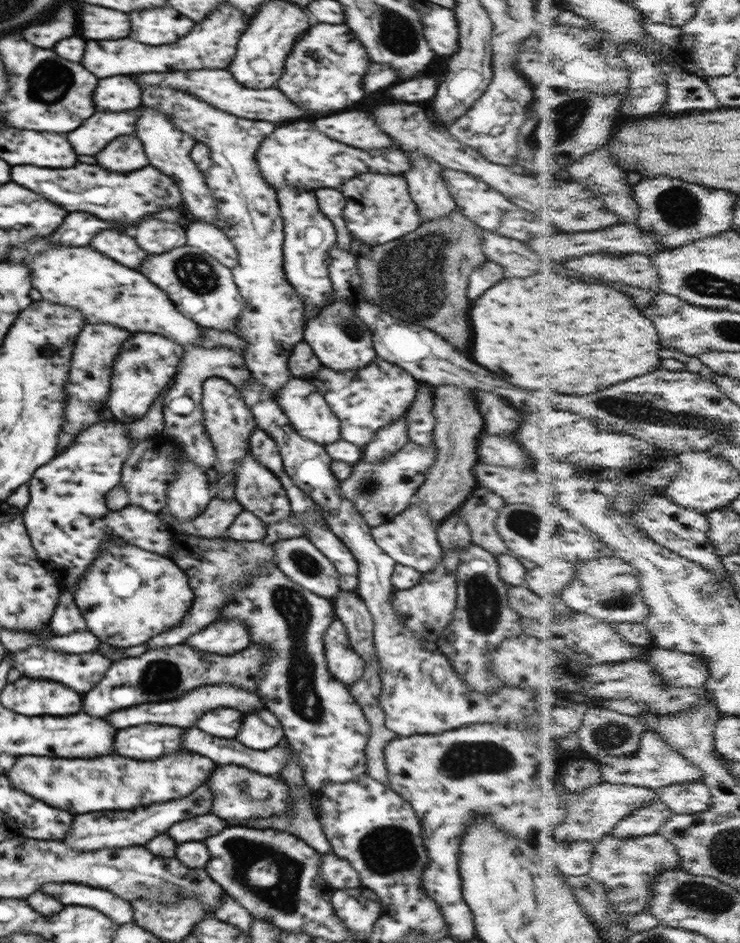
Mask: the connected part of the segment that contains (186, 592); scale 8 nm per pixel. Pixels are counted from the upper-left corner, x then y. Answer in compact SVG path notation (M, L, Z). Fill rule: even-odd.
M115 536L105 538L105 543L106 548L88 567L73 592L87 629L104 644L128 648L180 626L195 599L184 570L170 558L142 550Z

